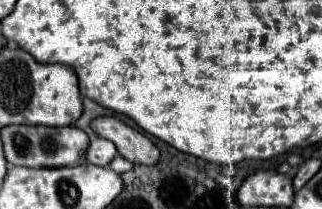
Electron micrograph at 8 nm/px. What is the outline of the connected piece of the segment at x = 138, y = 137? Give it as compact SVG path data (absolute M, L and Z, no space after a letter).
M97 117L91 123L91 129L97 135L113 141L119 155L129 159L131 163L153 165L159 159L159 151L153 141L117 117Z

